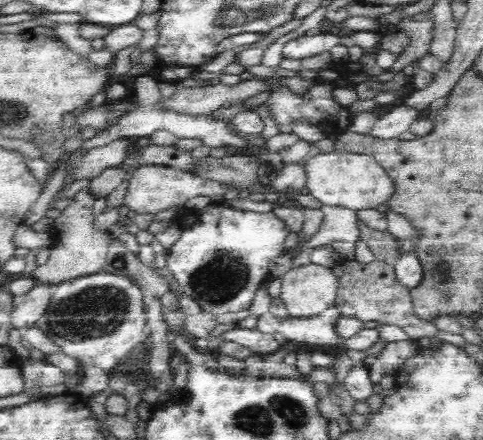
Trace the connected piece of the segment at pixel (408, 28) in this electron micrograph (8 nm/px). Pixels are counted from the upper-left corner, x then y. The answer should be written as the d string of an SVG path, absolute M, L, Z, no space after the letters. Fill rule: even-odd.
M402 14L400 16L400 22L397 26L398 30L407 32L411 37L412 43L410 47L394 62L393 66L387 68L386 72L394 74L394 72L402 71L409 64L413 64L415 61L419 61L425 55L429 54L430 42L432 42L432 25L428 20L415 20L408 14Z

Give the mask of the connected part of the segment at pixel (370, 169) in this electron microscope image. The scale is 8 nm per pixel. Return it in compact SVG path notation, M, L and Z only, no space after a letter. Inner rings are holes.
M334 149L306 156L301 161L305 187L323 205L350 208L355 211L381 208L393 191L391 180L371 154Z

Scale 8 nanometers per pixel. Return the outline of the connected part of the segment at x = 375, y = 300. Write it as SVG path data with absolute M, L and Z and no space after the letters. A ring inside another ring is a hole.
M340 258L330 268L338 279L335 307L340 315L353 316L362 322L372 320L380 324L399 326L412 341L438 336L440 329L434 324L426 324L416 318L411 305L411 289L397 281L390 262L375 258L374 262L361 264L355 260Z

